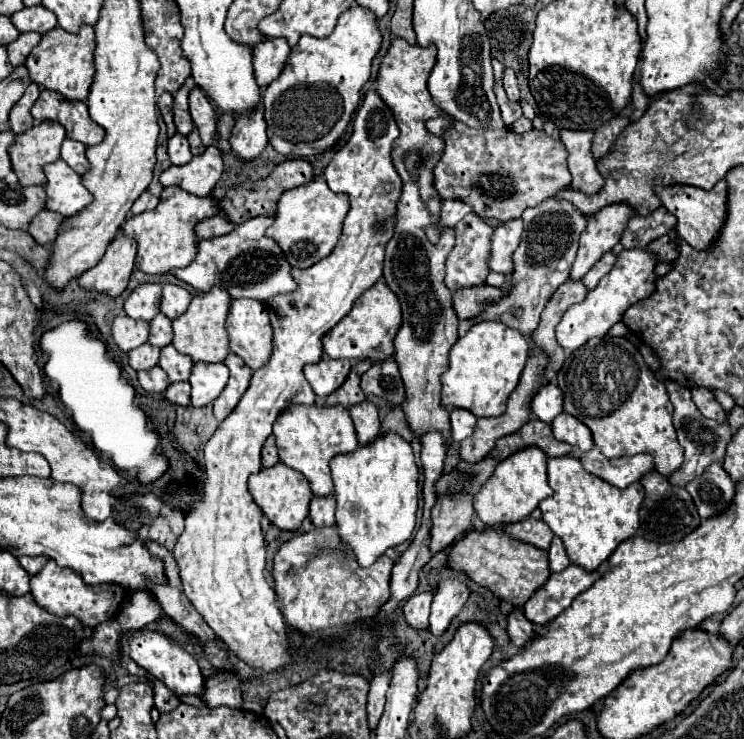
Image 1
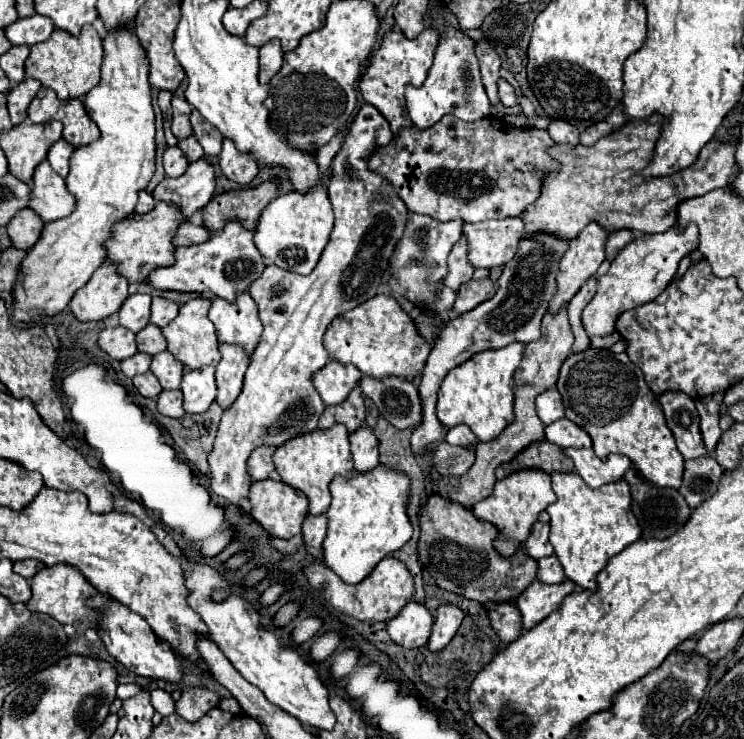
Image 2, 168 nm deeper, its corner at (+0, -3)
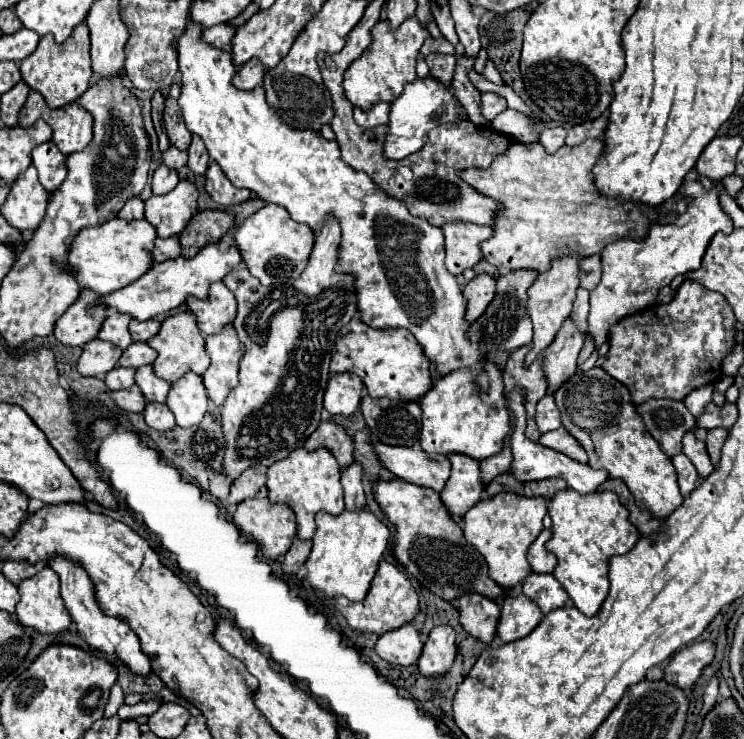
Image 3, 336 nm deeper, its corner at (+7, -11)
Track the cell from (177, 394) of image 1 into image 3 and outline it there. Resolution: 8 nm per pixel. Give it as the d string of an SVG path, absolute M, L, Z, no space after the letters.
M148 402L144 408L144 418L146 418L146 424L158 432L166 432L166 430L172 430L176 426L174 416L166 404Z

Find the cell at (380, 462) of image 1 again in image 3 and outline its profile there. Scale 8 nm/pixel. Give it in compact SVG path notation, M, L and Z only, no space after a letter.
M354 462L342 472L342 488L346 508L358 512L344 510L340 516L328 516L326 512L320 512L316 516L316 534L312 538L312 550L306 560L306 580L314 590L322 592L326 598L344 596L348 600L358 602L364 600L364 596L368 594L382 552L388 546L390 530L372 512L364 510L366 498L362 490L362 468L358 462Z

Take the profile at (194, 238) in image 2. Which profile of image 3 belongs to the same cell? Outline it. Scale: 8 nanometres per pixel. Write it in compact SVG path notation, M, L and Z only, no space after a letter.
M158 238L152 248L152 260L154 262L164 262L168 258L178 258L180 256L180 242L178 238Z

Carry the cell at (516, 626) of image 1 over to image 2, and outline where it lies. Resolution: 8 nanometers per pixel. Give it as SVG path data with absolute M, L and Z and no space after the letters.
M433 494L431 500L421 506L419 522L419 560L423 568L427 568L429 574L435 578L437 586L477 600L481 604L497 604L489 610L495 632L499 634L503 644L511 644L513 640L517 640L523 632L523 626L519 608L511 604L511 600L517 598L537 578L537 562L531 560L531 556L523 552L523 548L519 548L513 556L501 556L495 550L495 540L499 538L499 532L493 524L477 520L471 510L463 508L461 504L453 504L437 494Z

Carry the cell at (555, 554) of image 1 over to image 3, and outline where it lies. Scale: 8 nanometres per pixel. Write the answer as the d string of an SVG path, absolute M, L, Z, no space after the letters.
M530 574L522 586L522 592L530 600L534 600L534 604L538 604L544 616L550 610L562 608L568 600L568 594L552 574Z

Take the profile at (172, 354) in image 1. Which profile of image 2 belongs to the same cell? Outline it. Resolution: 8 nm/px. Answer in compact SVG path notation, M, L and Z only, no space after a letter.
M165 350L165 352L159 352L153 356L151 372L159 378L159 382L165 390L173 390L173 388L179 388L185 368L183 368L183 364L173 360L173 356Z

